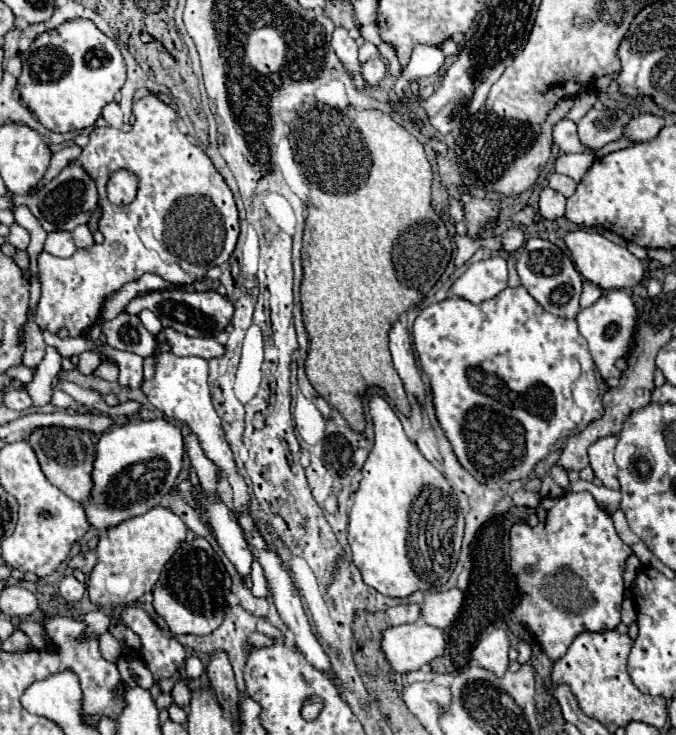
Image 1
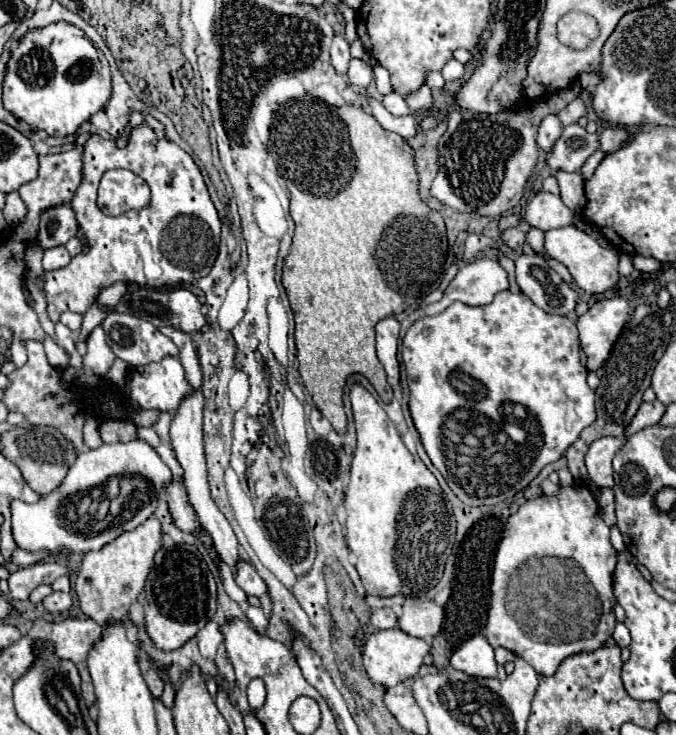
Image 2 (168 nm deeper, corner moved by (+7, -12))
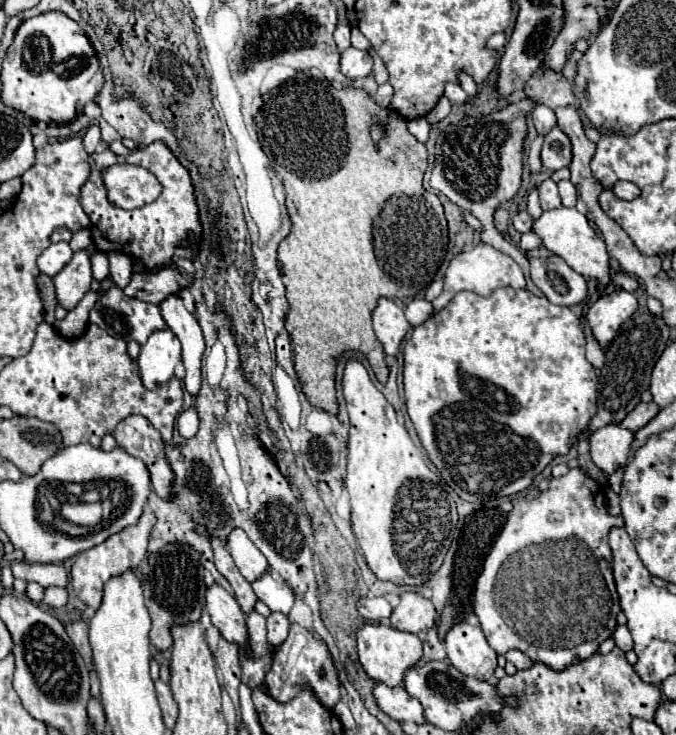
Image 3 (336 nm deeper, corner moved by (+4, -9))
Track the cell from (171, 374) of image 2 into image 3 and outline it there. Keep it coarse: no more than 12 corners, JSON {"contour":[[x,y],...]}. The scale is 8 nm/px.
{"contour":[[170,329],[152,333],[138,355],[146,389],[166,385],[180,363]]}

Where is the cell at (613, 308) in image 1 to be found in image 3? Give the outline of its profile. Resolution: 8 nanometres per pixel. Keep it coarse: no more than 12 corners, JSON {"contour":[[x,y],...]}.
{"contour":[[628,291],[600,297],[586,313],[602,349],[634,315]]}

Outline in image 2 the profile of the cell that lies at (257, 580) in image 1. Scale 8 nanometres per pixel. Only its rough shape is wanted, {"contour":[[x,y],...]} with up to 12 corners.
{"contour":[[247,608],[247,620],[251,626],[265,634],[269,618],[263,608]]}

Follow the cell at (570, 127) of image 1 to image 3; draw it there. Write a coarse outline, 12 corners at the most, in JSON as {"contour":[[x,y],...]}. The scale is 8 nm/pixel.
{"contour":[[536,105],[532,121],[540,135],[556,127],[556,113],[546,105]]}

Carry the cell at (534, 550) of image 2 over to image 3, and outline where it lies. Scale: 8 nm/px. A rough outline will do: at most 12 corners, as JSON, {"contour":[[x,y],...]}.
{"contour":[[582,469],[516,497],[474,591],[490,647],[560,671],[612,637]]}

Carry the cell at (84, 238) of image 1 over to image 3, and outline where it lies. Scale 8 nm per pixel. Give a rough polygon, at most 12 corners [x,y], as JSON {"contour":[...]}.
{"contour":[[90,229],[76,231],[70,239],[74,251],[92,245]]}

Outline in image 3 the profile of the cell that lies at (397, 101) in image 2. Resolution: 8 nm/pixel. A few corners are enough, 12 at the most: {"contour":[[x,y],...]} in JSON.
{"contour":[[390,83],[378,87],[374,101],[390,109],[394,89]]}

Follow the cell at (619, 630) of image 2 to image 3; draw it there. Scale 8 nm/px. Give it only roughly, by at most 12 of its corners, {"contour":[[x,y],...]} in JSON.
{"contour":[[626,625],[614,631],[616,647],[630,651],[634,641]]}

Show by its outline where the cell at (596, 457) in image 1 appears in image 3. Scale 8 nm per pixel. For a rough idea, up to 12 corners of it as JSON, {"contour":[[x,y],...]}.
{"contour":[[606,425],[590,437],[590,457],[606,475],[622,469],[634,433]]}

